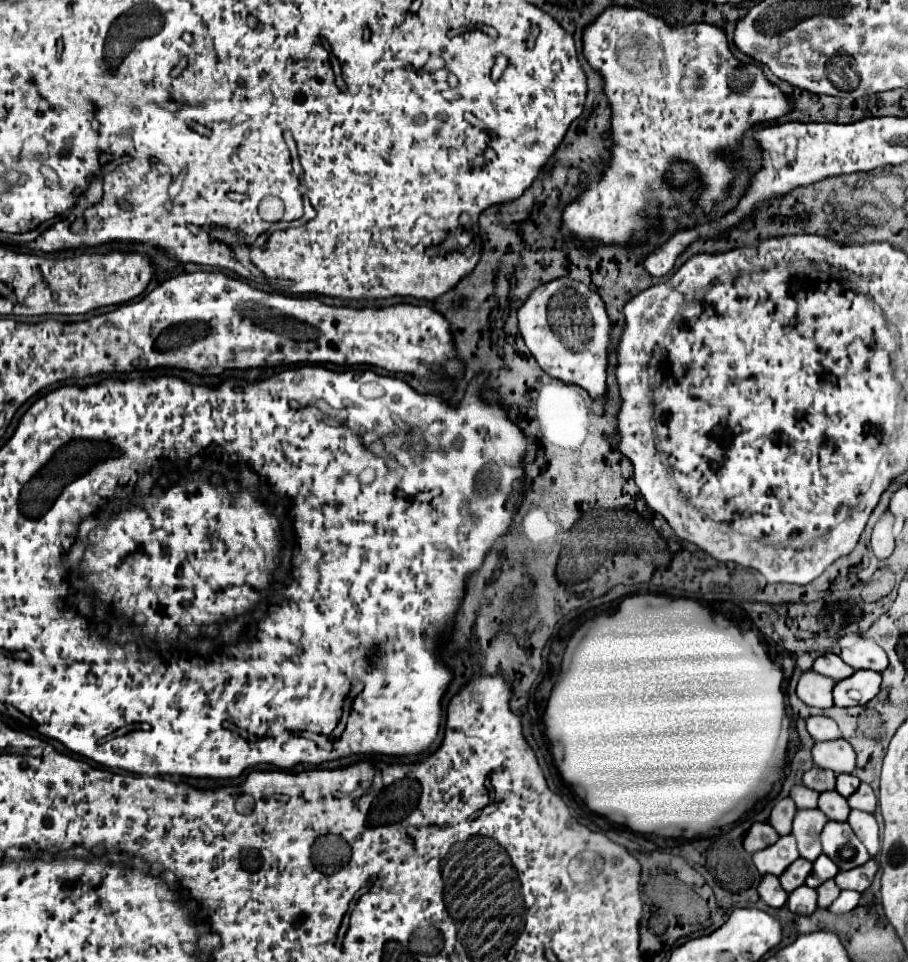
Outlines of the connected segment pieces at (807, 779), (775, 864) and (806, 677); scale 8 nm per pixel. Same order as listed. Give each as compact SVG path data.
M812 767L810 771L804 773L804 785L808 789L818 791L818 793L832 791L832 789L836 789L836 775L832 771L828 771L828 769Z
M780 837L772 849L762 849L760 853L754 853L754 865L760 871L760 875L776 875L780 877L788 865L792 865L798 859L798 849L796 849L796 839L790 837Z
M806 671L798 681L796 693L806 705L828 709L834 707L832 689L834 689L834 681L830 681L830 677L820 677L820 673Z

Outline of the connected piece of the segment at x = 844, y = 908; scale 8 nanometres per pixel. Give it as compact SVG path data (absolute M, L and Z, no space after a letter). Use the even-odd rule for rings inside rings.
M842 891L840 897L828 907L828 911L832 913L848 913L850 909L854 909L860 901L860 893L858 891Z

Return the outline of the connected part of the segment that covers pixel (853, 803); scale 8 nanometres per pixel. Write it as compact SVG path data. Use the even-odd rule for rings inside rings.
M862 783L860 789L848 799L848 805L852 809L860 809L860 811L866 811L866 813L874 813L876 803L878 803L878 799L876 799L876 795L874 795L874 791L868 783Z

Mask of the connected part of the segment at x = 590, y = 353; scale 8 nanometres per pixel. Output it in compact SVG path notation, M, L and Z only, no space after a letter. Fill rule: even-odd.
M560 277L552 283L542 285L540 289L532 291L526 301L518 309L518 321L520 321L520 333L524 337L526 347L538 361L538 365L556 379L562 379L566 383L574 383L584 387L590 395L602 397L606 393L606 345L610 339L612 325L608 321L604 301L600 301L600 295L592 293L588 289L586 295L576 297L564 297L566 293L562 289L578 289L580 283L568 277ZM578 301L584 305L584 319L578 321Z

